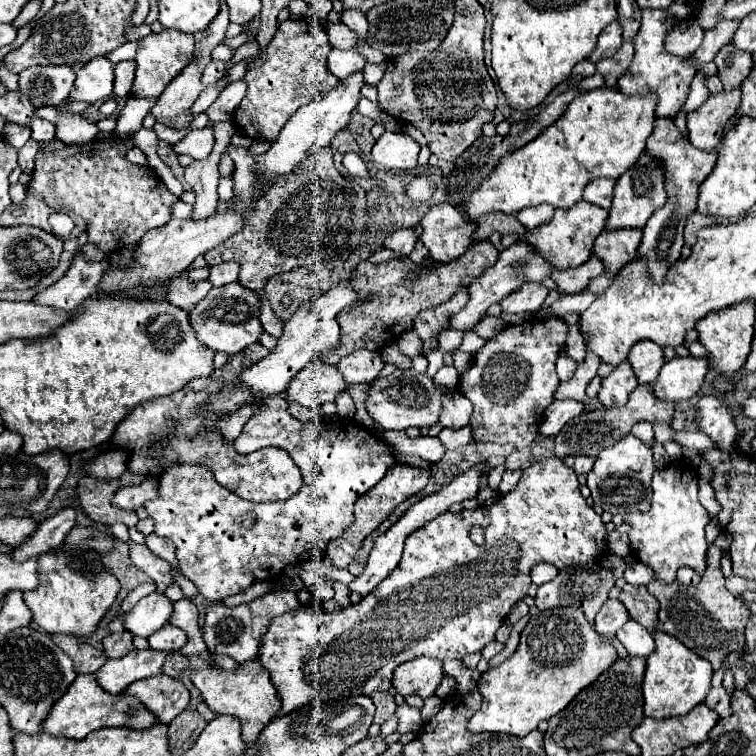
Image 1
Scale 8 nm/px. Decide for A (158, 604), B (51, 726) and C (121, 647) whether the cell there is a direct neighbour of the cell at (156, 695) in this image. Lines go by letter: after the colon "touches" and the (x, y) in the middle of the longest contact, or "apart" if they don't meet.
A: apart
B: touches (143, 705)
C: apart

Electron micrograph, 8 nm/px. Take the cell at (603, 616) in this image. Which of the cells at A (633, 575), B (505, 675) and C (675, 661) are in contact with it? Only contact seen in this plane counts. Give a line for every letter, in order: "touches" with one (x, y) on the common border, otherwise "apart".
A: apart
B: touches (598, 631)
C: apart

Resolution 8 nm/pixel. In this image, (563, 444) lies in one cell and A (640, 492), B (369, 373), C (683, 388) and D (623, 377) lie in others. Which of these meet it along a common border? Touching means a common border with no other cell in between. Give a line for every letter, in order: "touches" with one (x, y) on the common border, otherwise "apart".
A: touches (613, 444)
B: apart
C: touches (657, 397)
D: touches (621, 405)

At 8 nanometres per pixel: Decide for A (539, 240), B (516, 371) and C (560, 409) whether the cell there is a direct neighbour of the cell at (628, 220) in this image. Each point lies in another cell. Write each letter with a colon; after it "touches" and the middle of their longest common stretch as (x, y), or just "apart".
A: touches (606, 219)
B: apart
C: apart

